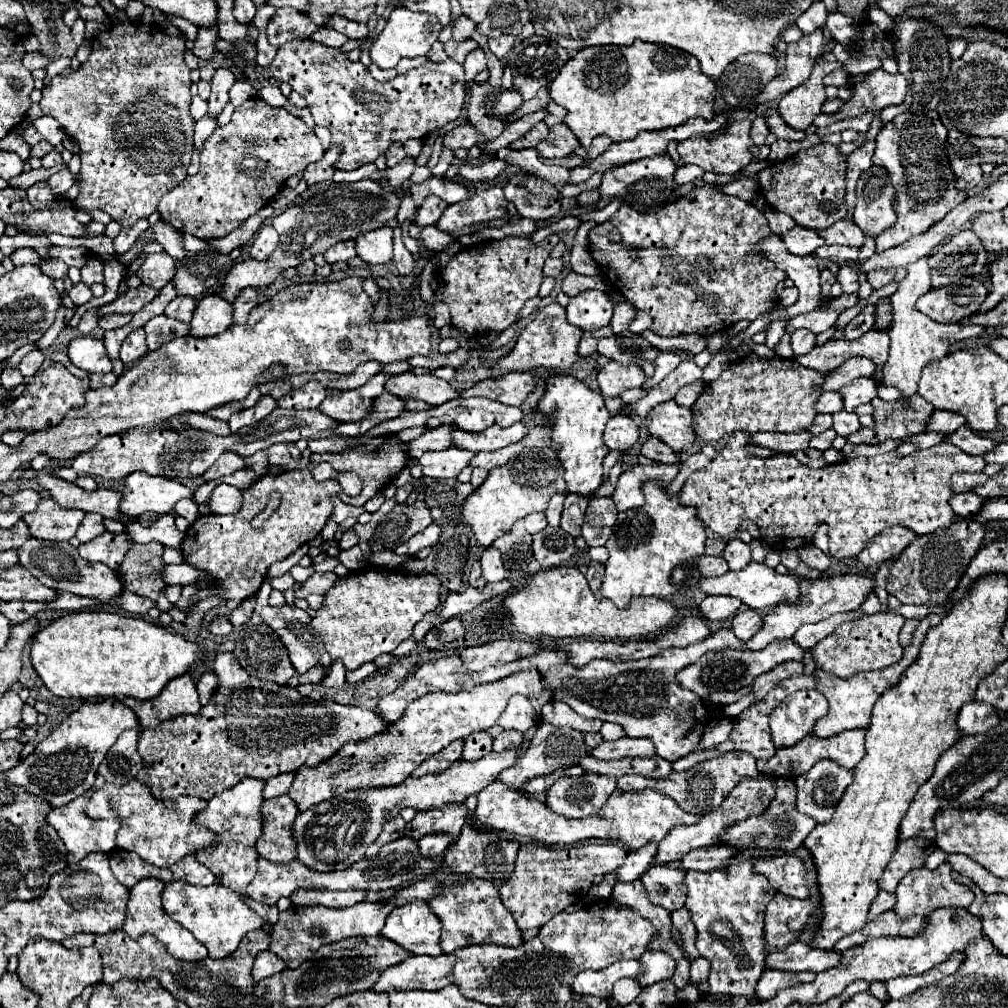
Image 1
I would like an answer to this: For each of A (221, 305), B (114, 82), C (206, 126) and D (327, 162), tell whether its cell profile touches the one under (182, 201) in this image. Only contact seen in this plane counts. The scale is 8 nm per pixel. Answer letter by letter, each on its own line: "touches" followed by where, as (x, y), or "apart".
A: apart
B: touches (169, 190)
C: touches (207, 138)
D: touches (314, 161)

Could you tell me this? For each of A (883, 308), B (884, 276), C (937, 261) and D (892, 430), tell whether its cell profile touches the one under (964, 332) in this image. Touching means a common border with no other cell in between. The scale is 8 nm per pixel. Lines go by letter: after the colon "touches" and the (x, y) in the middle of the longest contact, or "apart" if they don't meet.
A: touches (891, 314)
B: touches (904, 277)
C: touches (930, 272)
D: touches (909, 398)

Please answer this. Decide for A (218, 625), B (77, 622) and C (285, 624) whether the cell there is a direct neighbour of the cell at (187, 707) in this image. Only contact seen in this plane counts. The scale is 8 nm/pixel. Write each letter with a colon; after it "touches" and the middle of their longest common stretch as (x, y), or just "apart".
A: apart
B: touches (158, 693)
C: apart

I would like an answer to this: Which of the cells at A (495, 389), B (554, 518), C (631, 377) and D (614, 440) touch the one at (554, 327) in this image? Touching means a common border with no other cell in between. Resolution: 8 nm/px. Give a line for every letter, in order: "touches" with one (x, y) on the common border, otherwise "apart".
A: touches (509, 372)
B: apart
C: apart
D: apart

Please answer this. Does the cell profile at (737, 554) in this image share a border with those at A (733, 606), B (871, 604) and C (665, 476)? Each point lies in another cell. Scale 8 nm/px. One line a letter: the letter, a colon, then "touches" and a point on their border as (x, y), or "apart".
A: apart
B: apart
C: apart

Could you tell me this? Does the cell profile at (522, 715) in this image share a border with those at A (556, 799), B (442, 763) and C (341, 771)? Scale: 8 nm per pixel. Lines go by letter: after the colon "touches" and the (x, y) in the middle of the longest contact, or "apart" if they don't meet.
A: apart
B: apart
C: touches (508, 701)

